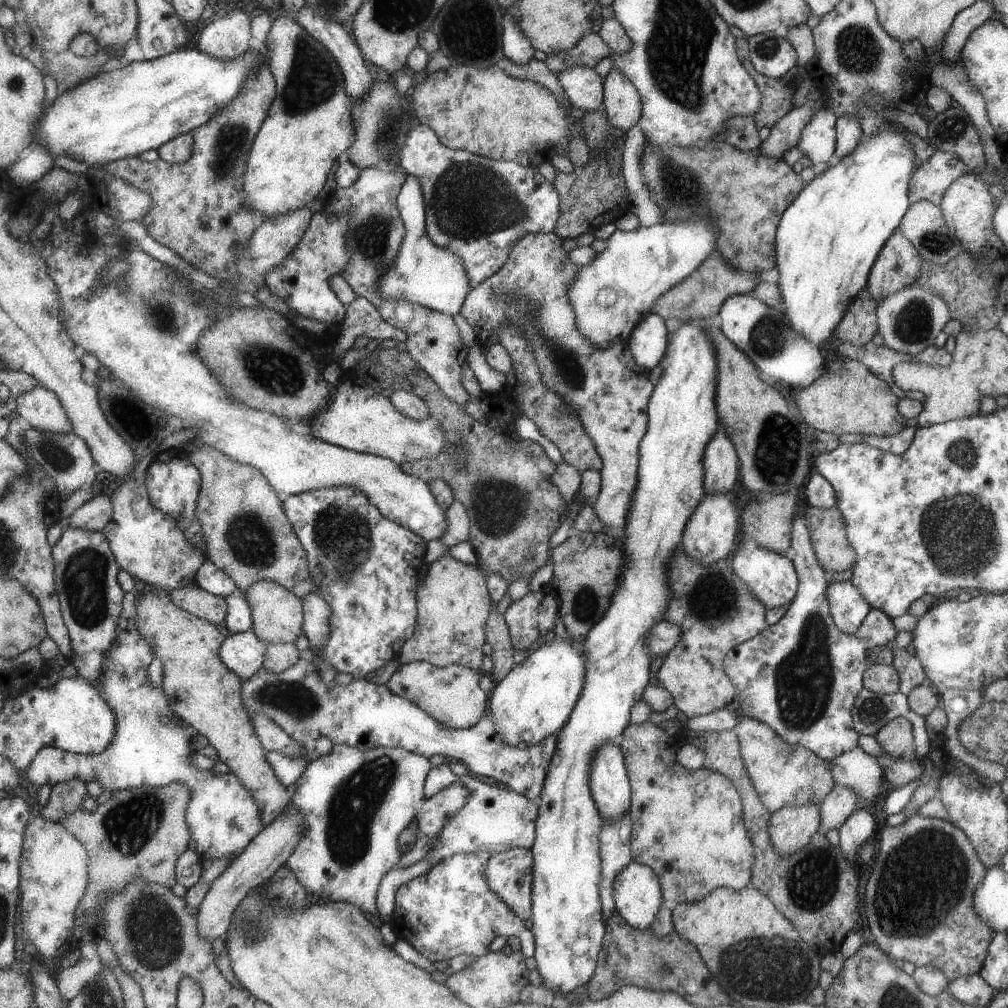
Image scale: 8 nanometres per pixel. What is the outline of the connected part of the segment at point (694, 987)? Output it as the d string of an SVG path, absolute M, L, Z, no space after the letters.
M616 910L606 930L602 949L598 952L597 968L586 983L590 1001L604 999L619 987L633 985L648 991L676 992L699 1007L731 1004L729 996L717 986L695 945L674 930L664 937L652 935L651 928L638 931L623 922Z

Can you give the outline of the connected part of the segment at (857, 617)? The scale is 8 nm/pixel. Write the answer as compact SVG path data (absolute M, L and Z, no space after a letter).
M851 580L829 583L826 599L830 605L830 616L844 633L853 634L871 609Z

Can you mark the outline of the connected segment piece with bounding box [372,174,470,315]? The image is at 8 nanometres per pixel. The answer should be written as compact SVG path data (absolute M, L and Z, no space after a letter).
M406 175L397 196L398 211L405 225L405 235L399 243L397 255L373 280L372 287L380 297L409 302L437 312L454 315L458 312L470 289L461 257L449 249L437 246L425 232L425 205L419 179Z

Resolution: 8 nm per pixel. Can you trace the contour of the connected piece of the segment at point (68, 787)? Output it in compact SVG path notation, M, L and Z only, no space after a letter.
M73 779L66 783L59 783L52 787L47 804L42 808L41 815L51 821L59 822L69 813L81 808L87 794L87 783L81 779Z

